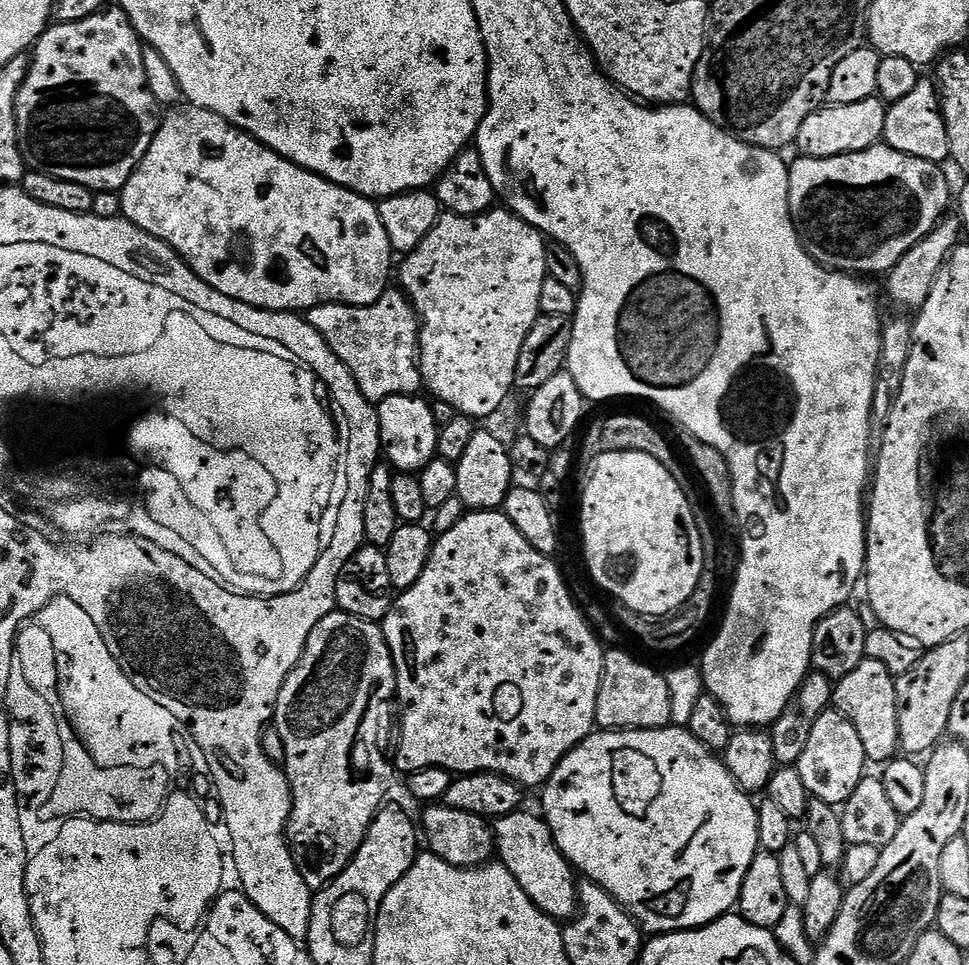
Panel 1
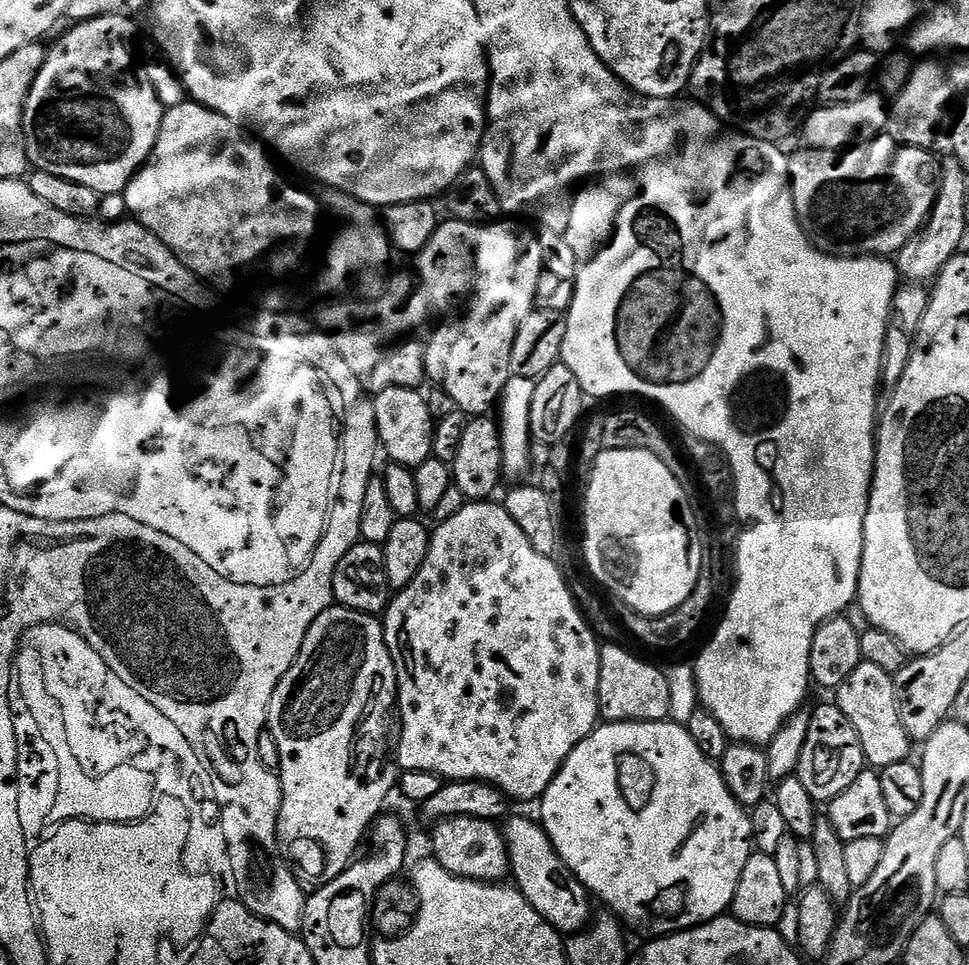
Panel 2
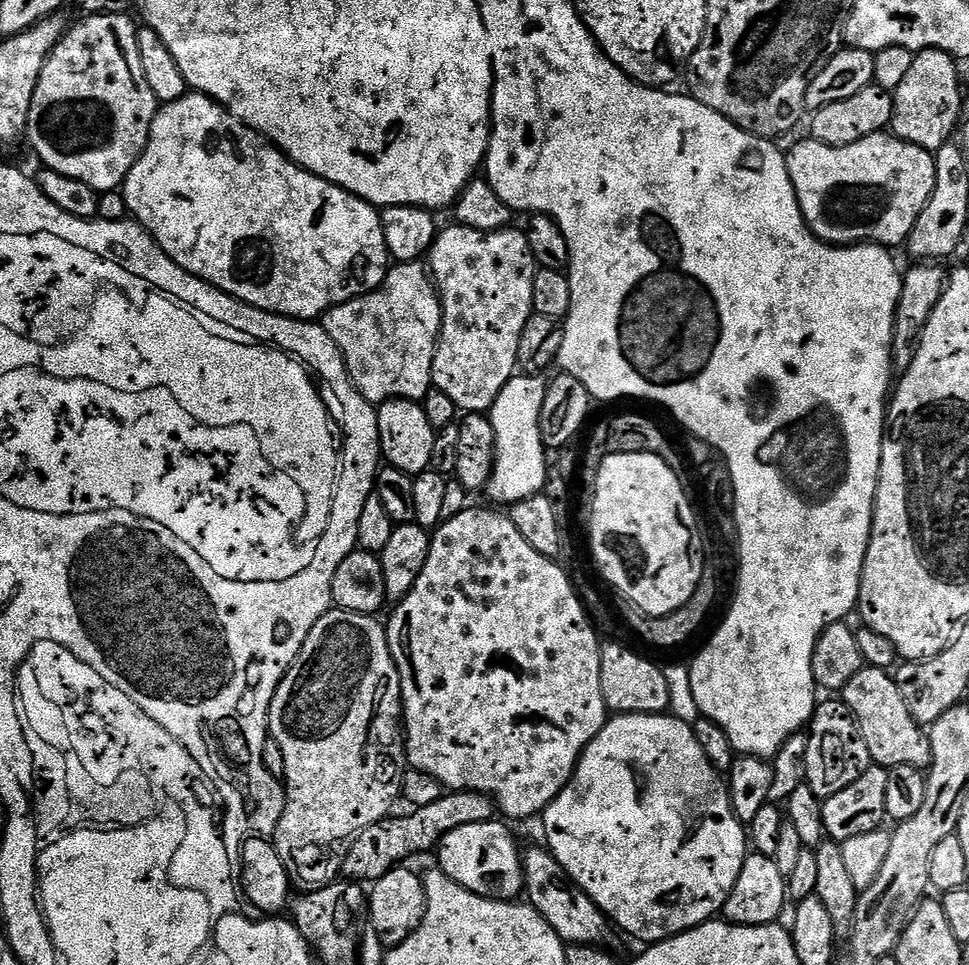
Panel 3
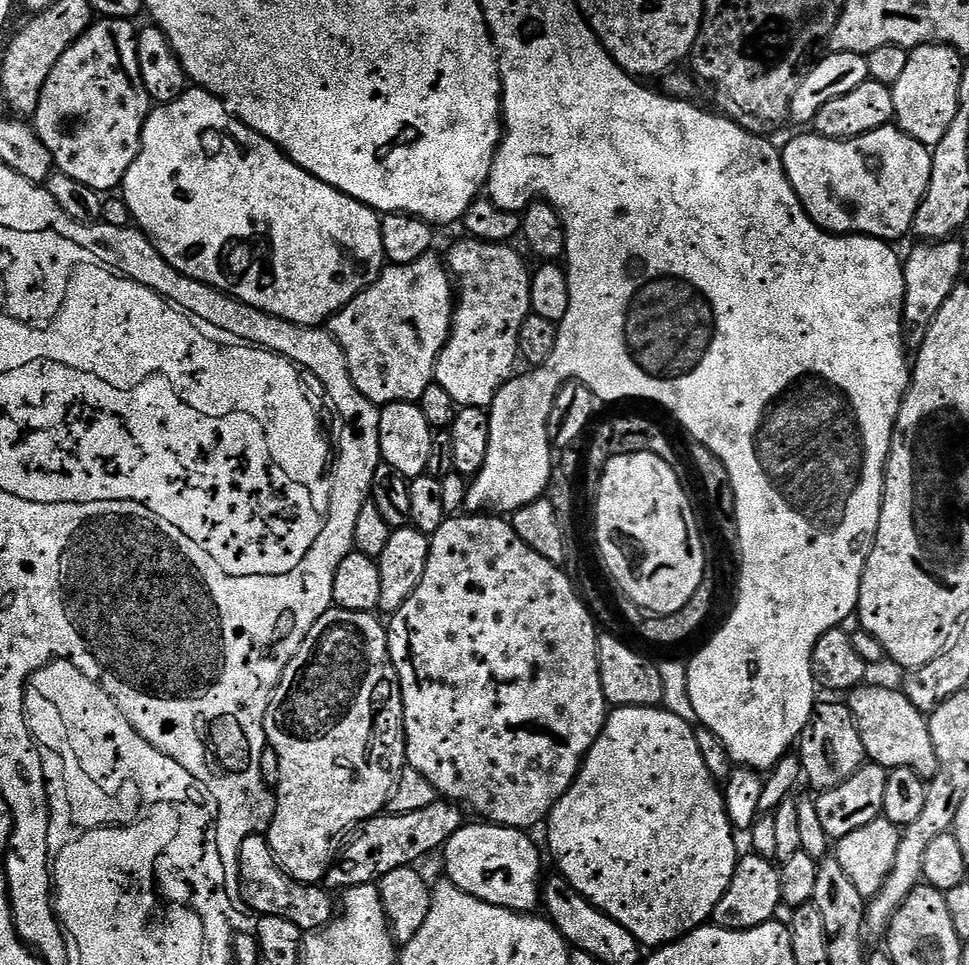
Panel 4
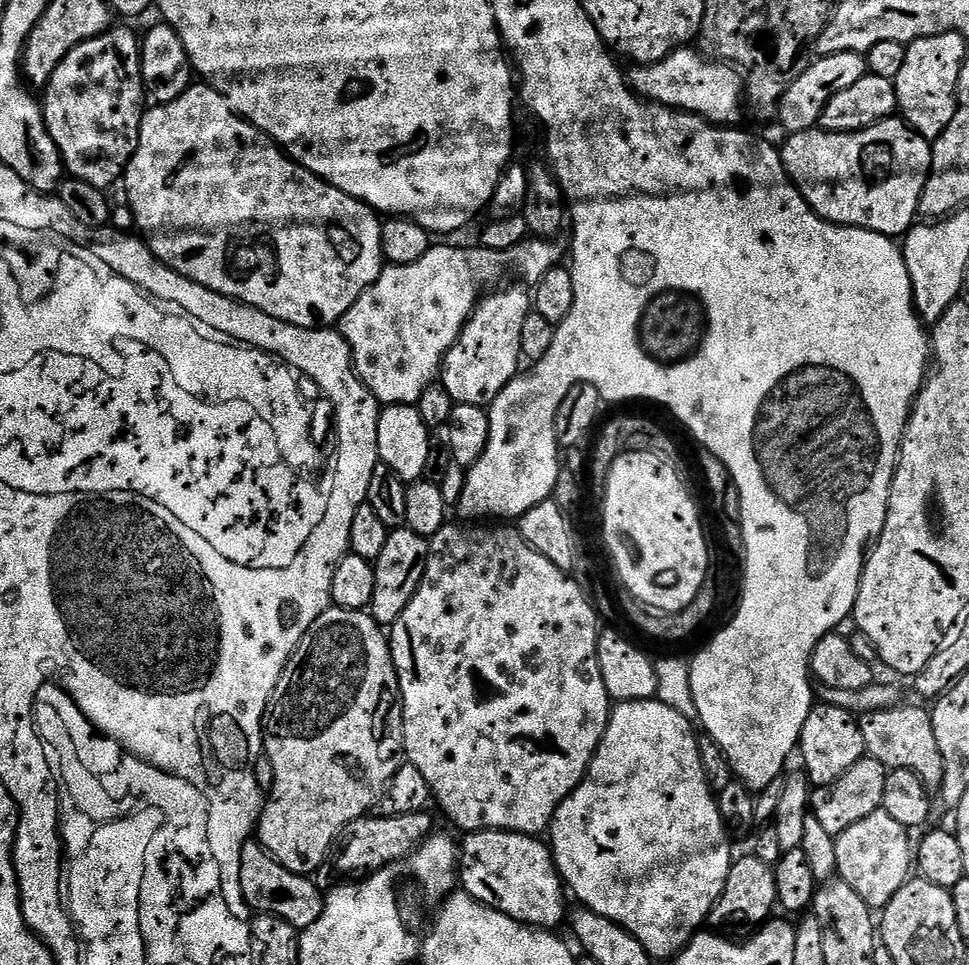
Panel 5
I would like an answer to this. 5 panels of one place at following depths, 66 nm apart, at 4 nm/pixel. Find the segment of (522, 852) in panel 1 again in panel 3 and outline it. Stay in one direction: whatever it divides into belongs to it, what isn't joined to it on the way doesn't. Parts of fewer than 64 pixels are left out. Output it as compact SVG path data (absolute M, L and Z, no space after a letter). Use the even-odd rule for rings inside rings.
M547 847L532 848L529 852L527 849L522 859L527 903L556 931L558 938L569 945L607 945L607 940L611 938L612 932L614 933L613 925L603 910L568 877L566 870L562 870L562 866L552 857Z

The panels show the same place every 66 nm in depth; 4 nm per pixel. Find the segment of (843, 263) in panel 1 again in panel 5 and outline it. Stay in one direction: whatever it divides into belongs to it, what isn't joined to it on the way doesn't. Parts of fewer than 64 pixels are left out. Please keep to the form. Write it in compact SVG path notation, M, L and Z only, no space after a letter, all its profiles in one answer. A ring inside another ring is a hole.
M903 119L883 120L857 132L793 132L784 147L779 149L779 154L797 190L823 220L845 228L865 228L893 238L903 237L917 223L922 190L932 170L932 145Z

